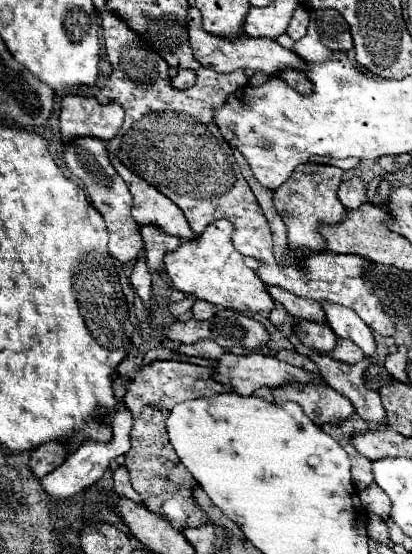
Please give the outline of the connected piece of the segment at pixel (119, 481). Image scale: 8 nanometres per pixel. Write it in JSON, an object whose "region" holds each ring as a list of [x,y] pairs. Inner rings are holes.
{"region":[[[124,465],[114,469],[114,491],[116,491],[116,495],[122,495],[122,497],[126,497],[134,503],[142,503],[140,495],[130,485],[130,477],[128,477],[128,471],[126,471]]]}

